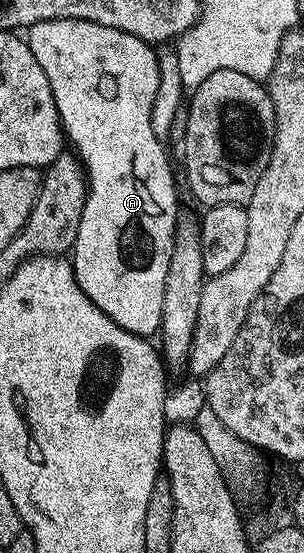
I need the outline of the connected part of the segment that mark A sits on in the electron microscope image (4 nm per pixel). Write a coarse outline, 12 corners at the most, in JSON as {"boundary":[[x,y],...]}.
{"boundary":[[54,18],[25,41],[86,187],[79,289],[160,329],[181,206],[152,43]]}

